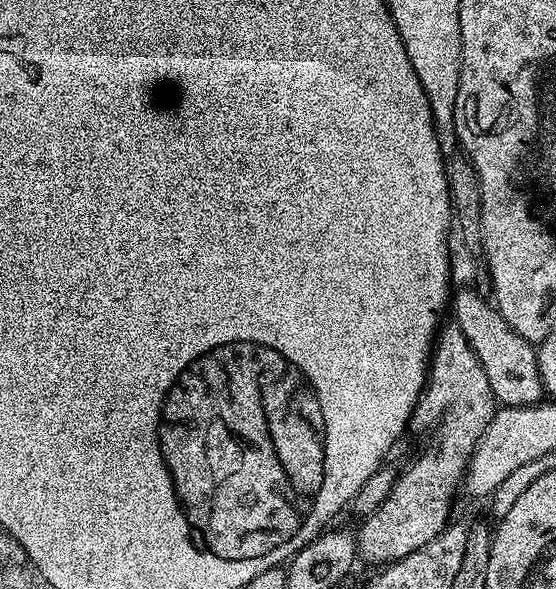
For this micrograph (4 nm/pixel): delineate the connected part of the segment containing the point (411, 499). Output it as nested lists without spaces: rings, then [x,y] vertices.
[[[448,322],[437,331],[434,337],[434,347],[430,357],[430,367],[424,381],[424,390],[420,394],[420,401],[412,412],[411,427],[432,428],[436,424],[436,433],[432,441],[424,448],[424,453],[409,466],[401,471],[396,478],[394,490],[374,510],[374,514],[363,517],[361,528],[356,532],[356,551],[361,561],[368,564],[387,566],[397,564],[402,558],[414,554],[426,542],[430,542],[450,523],[448,515],[452,512],[452,499],[456,491],[461,491],[464,474],[468,471],[468,463],[472,460],[472,451],[478,446],[482,434],[486,434],[486,426],[494,418],[498,405],[494,390],[490,390],[490,378],[486,378],[486,370],[482,370],[482,362],[474,354],[470,342],[466,342],[466,334],[455,322]]]

